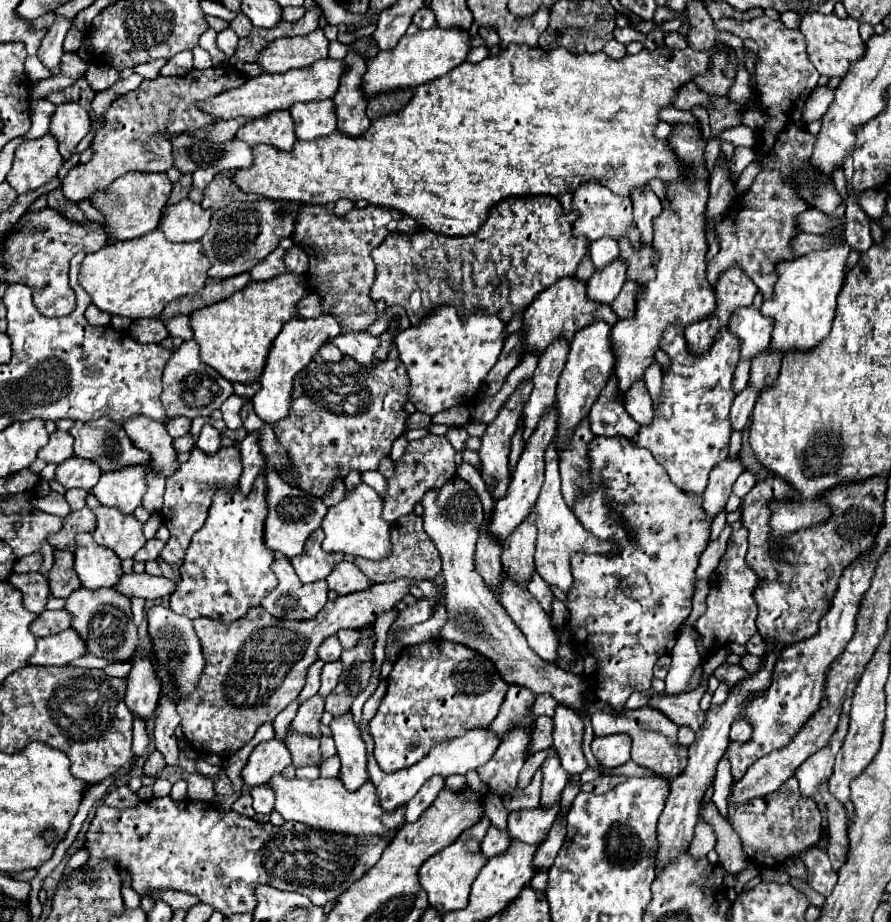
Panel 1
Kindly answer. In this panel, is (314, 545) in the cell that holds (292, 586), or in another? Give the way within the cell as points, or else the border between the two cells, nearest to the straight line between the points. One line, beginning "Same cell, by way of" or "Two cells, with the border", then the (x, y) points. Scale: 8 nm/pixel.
Two cells, with the border (290, 559), (295, 574), (297, 574), (299, 580), (302, 580), (304, 583), (326, 580)

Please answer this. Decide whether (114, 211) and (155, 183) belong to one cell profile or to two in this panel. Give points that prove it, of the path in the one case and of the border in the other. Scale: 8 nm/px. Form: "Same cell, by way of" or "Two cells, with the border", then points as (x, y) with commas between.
Same cell, by way of (148, 180)

